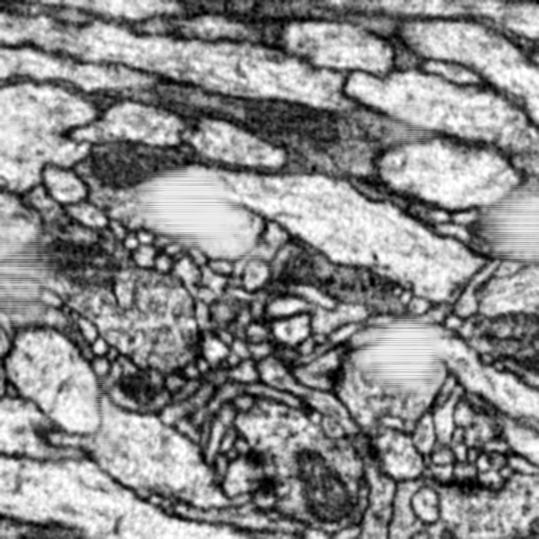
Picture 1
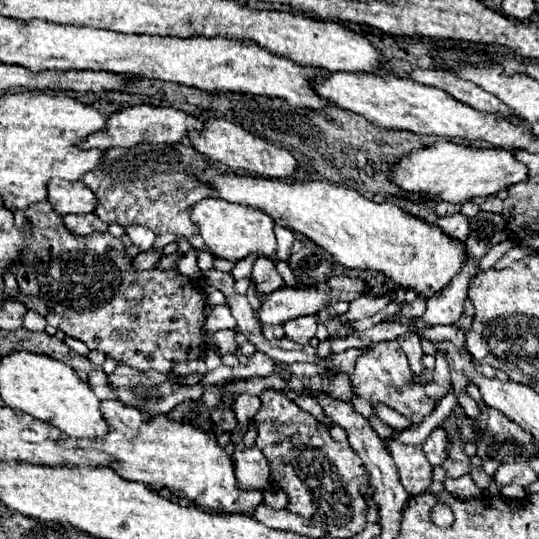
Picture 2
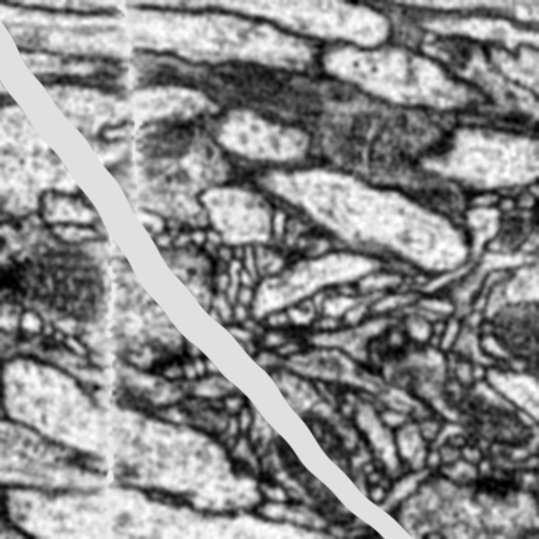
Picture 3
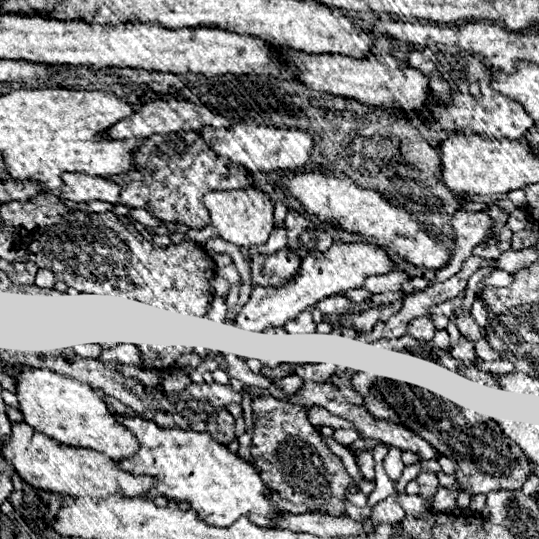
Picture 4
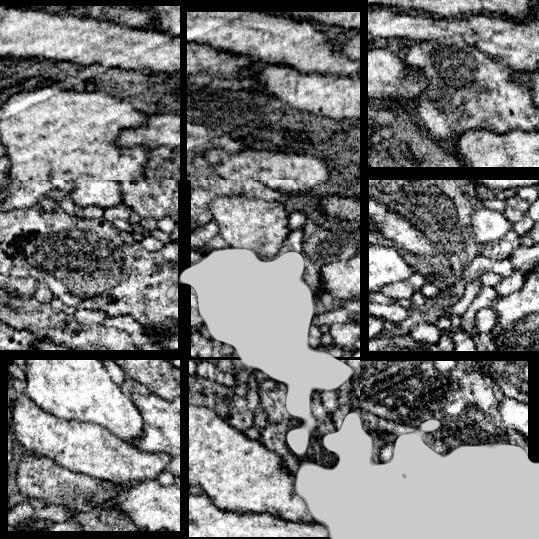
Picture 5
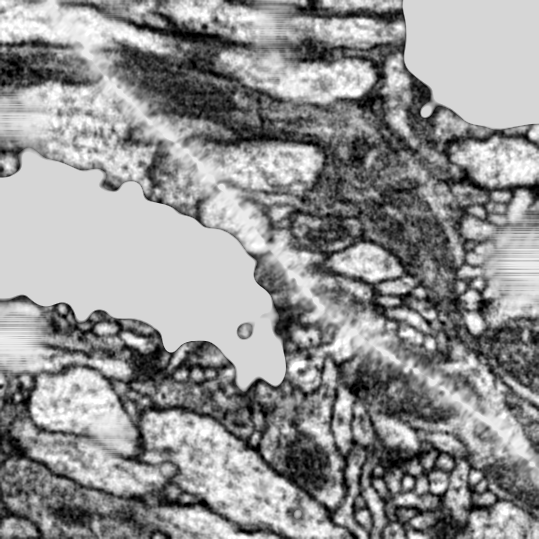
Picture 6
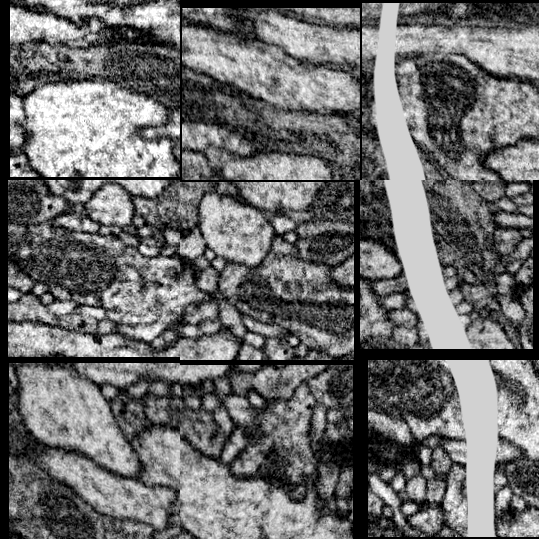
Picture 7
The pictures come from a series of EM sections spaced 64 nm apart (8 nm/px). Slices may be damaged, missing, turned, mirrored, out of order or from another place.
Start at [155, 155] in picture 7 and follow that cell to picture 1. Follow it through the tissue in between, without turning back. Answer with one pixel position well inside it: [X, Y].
[13, 130]

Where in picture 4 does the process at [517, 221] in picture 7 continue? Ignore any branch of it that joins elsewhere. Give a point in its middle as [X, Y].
[471, 227]

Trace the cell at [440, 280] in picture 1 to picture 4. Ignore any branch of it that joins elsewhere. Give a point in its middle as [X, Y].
[339, 200]

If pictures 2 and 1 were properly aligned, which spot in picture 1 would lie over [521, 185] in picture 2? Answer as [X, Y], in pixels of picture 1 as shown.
[527, 193]

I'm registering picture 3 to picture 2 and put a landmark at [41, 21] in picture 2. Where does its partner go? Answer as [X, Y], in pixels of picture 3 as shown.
[69, 11]

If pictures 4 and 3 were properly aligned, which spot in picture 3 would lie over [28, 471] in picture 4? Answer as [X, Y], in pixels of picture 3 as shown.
[8, 472]

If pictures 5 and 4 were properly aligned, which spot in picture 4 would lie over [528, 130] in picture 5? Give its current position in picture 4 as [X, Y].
[521, 137]

